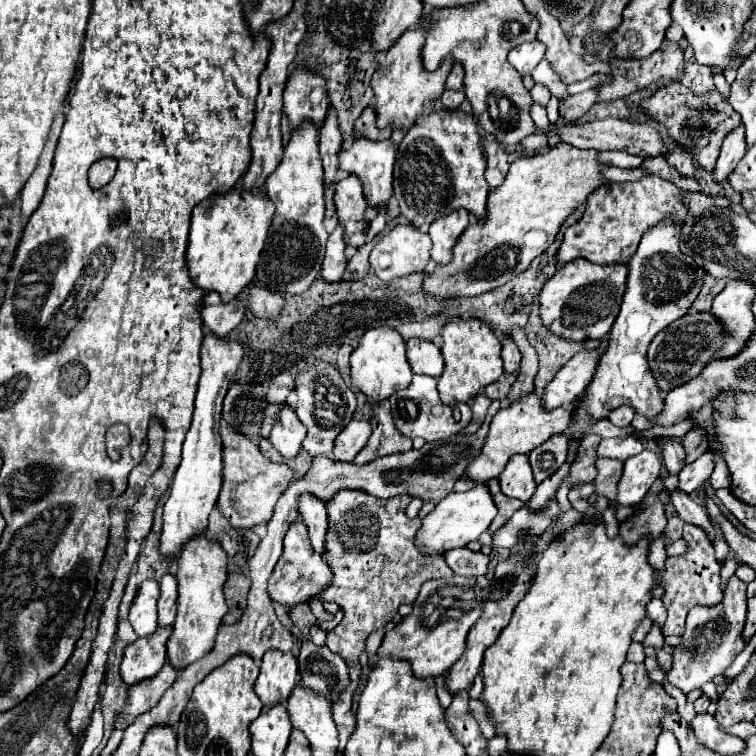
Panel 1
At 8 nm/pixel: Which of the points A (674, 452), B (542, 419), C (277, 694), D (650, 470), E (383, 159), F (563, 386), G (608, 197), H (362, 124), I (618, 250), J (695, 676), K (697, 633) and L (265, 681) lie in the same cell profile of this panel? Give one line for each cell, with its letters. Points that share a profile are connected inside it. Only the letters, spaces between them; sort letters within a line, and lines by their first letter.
A
B
C L
D
E
F
G I
H
J K

